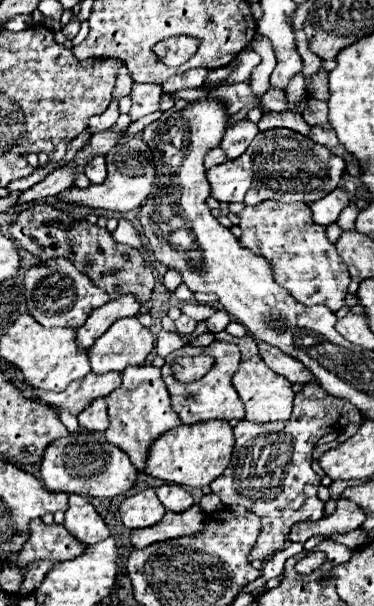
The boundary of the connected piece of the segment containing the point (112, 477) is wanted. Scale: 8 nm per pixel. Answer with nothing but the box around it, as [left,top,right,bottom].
[40,432,138,498]

